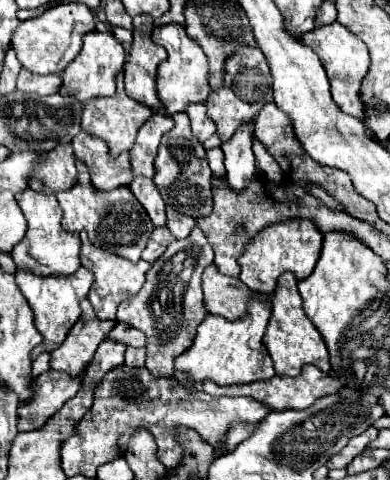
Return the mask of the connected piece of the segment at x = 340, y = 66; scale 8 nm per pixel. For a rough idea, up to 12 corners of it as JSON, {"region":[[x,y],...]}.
{"region":[[339,22],[305,34],[345,114],[365,122],[367,46]]}

